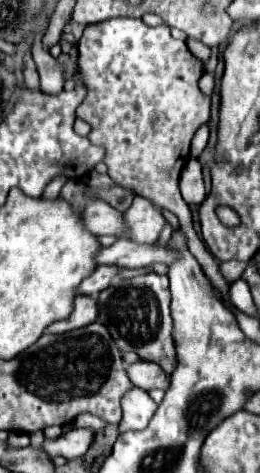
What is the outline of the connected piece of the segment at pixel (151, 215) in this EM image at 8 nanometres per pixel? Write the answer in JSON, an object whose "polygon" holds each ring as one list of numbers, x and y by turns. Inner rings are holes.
{"polygon":[[136,195,132,207,124,213,124,239,134,243,152,245,156,243,166,219,162,213,144,197]]}

